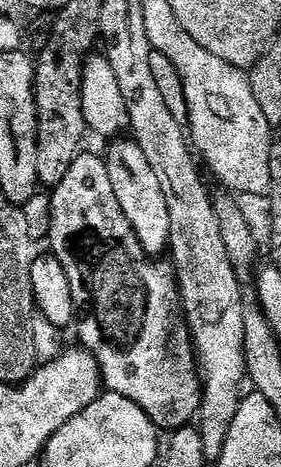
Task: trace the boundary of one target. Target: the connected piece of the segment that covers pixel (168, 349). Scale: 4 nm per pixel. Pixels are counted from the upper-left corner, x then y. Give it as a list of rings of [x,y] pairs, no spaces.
[[[82,151],[71,162],[67,178],[52,189],[49,201],[53,221],[47,244],[53,247],[51,255],[59,258],[59,266],[63,266],[71,285],[80,347],[88,349],[97,360],[104,387],[108,391],[110,388],[114,397],[131,398],[158,430],[190,427],[201,410],[203,381],[194,353],[173,349],[173,323],[179,320],[179,289],[173,264],[157,264],[161,262],[143,250],[131,222],[127,222],[127,214],[123,214],[123,206],[119,206],[119,198],[115,198],[107,166],[100,155]]]

